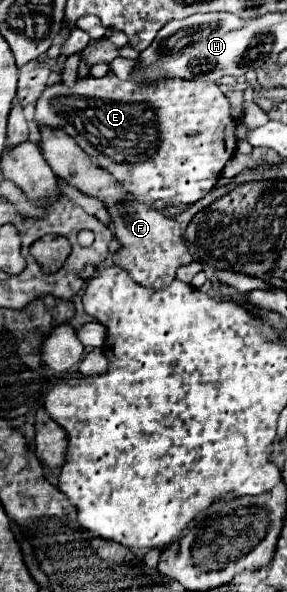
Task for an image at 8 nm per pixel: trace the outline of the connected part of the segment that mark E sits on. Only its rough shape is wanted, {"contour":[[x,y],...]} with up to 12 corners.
{"contour":[[78,77],[36,101],[140,201],[186,209],[236,153],[216,83]]}

